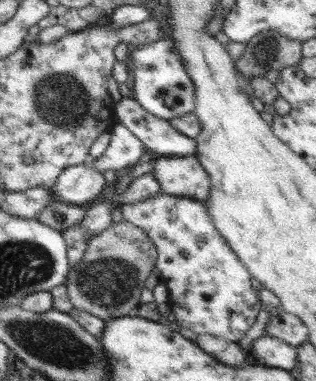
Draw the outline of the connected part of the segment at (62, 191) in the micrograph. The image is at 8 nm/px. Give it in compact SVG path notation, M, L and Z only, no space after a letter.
M86 162L65 168L51 190L58 201L81 206L87 201L96 201L105 187L103 172Z

